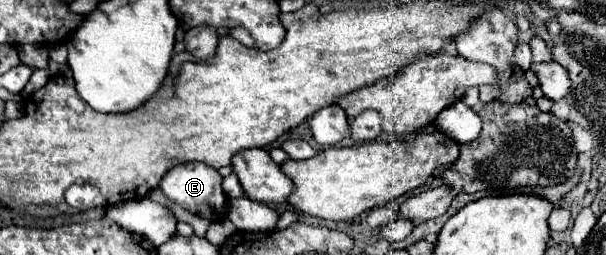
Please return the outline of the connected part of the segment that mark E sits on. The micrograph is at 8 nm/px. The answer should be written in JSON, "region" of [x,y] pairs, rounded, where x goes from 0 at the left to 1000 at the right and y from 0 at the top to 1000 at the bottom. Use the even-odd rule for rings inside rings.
{"region":[[[305,639],[285,655],[266,710],[266,749],[318,843],[351,827],[342,812],[371,804],[375,773],[365,741],[365,686],[338,639]],[[361,765],[361,796],[355,780]]]}

